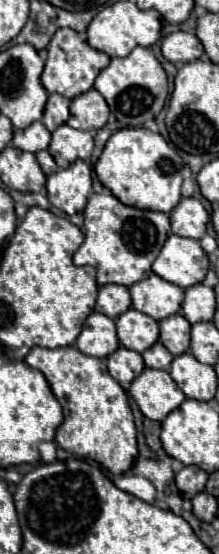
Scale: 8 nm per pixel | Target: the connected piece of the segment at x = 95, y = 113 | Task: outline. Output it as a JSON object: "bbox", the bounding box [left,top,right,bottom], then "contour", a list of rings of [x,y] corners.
{"bbox":[67,89,109,131],"contour":[[[91,89],[71,101],[71,117],[67,121],[69,127],[81,131],[99,131],[109,119],[109,107],[99,91]]]}

